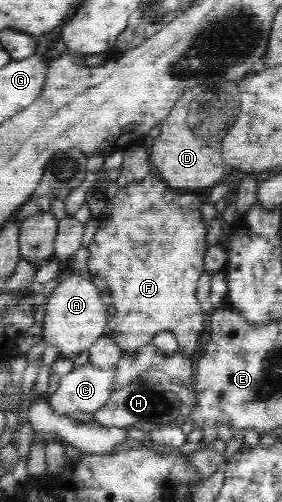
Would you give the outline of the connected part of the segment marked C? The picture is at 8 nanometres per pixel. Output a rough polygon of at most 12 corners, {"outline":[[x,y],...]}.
{"outline":[[85,364],[64,374],[51,395],[64,416],[98,411],[111,371]]}

